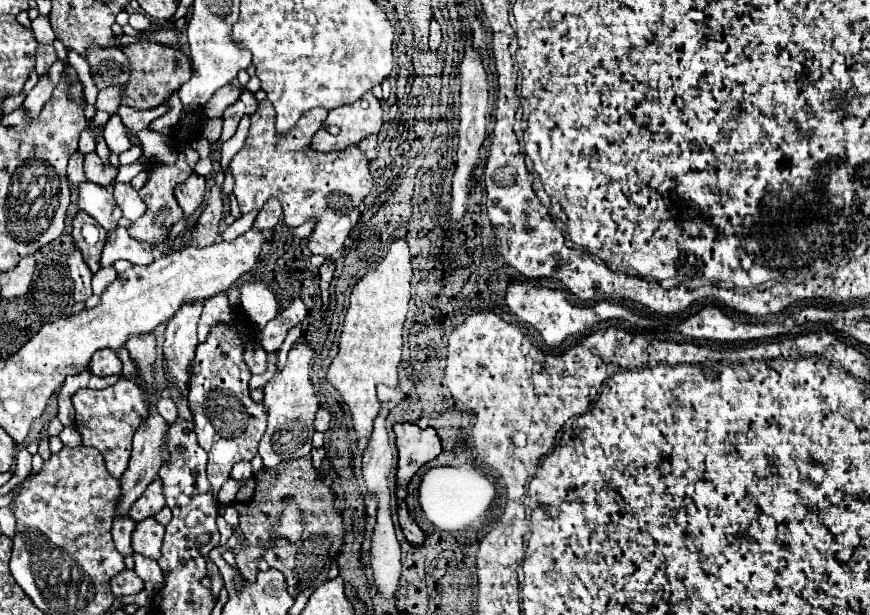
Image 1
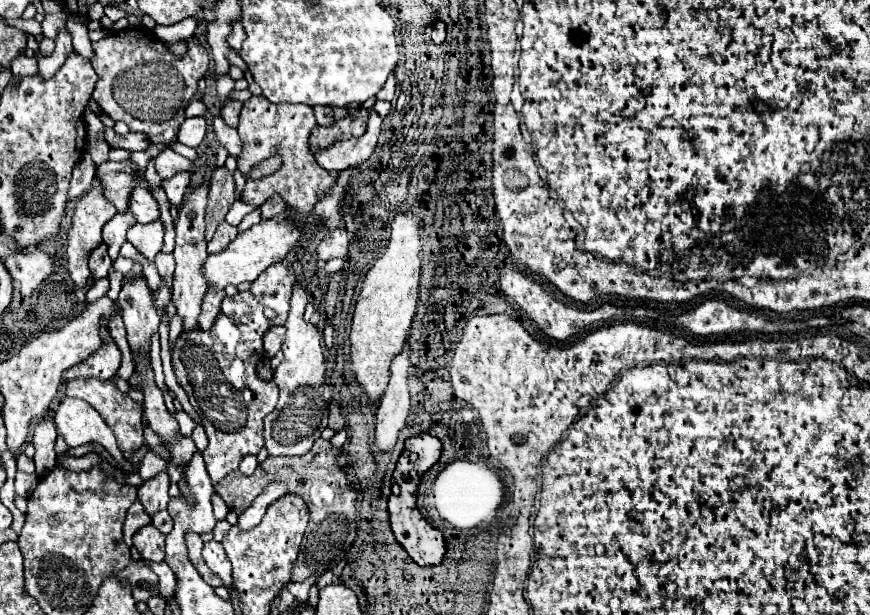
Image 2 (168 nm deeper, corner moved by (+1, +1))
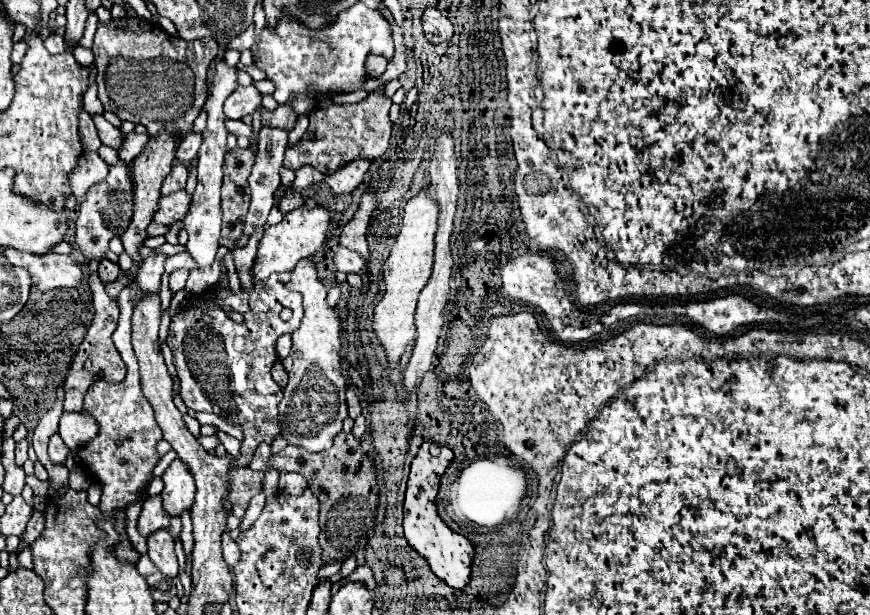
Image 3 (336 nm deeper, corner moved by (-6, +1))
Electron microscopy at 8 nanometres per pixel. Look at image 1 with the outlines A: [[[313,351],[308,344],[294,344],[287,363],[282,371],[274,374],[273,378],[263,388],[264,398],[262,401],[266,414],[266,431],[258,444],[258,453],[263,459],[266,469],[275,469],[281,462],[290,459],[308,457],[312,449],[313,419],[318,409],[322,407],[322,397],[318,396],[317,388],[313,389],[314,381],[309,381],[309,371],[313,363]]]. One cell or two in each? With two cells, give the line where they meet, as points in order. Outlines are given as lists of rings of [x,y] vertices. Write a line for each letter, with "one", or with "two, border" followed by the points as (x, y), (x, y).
A: one

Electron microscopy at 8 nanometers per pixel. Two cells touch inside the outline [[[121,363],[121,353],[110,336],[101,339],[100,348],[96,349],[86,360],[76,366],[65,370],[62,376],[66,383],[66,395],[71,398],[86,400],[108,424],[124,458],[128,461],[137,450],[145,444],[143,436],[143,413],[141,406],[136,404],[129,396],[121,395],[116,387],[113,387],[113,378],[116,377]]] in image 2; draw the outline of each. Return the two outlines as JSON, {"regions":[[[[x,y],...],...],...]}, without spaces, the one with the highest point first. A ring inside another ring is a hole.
{"regions":[[[[110,336],[101,339],[100,348],[96,349],[86,360],[76,366],[65,370],[62,376],[63,382],[69,382],[75,378],[98,378],[99,380],[113,381],[121,363],[121,353]]],[[[75,378],[66,383],[66,395],[71,398],[86,400],[108,424],[124,458],[128,461],[137,450],[145,444],[143,436],[143,413],[141,406],[136,404],[129,396],[121,395],[113,381],[99,380],[98,378]]]]}

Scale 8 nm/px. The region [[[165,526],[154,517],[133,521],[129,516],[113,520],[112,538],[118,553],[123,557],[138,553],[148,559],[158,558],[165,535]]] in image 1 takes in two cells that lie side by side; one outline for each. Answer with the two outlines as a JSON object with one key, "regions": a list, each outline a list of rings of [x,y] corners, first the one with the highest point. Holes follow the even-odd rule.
{"regions":[[[[129,516],[116,517],[113,520],[112,538],[118,553],[123,557],[133,555],[131,546],[131,537],[135,529],[136,521],[133,521]]],[[[147,517],[143,521],[136,522],[131,537],[133,552],[156,560],[161,553],[165,530],[165,526],[154,517]]]]}

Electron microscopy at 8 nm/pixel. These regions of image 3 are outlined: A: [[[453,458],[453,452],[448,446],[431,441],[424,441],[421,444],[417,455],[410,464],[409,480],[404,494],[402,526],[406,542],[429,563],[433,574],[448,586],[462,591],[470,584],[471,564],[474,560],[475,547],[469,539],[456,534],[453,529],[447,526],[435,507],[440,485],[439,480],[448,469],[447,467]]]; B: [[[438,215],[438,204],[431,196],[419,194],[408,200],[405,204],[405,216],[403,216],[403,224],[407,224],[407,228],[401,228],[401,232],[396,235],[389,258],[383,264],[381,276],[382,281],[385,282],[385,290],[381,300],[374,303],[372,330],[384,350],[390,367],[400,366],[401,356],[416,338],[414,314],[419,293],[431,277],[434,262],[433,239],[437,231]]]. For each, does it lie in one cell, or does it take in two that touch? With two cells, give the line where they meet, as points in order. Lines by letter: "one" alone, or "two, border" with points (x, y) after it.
A: one
B: one

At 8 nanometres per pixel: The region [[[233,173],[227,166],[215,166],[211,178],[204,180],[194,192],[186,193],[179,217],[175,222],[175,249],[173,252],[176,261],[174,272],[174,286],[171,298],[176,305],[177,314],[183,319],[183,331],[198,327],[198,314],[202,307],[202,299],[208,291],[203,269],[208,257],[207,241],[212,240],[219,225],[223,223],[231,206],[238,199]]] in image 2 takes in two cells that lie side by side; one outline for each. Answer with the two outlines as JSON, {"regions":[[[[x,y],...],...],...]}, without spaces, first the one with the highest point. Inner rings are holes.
{"regions":[[[[215,166],[210,178],[207,212],[205,217],[205,240],[212,240],[219,225],[223,223],[231,206],[238,199],[233,173],[227,166]]],[[[204,180],[194,192],[186,193],[186,197],[181,207],[179,207],[179,217],[175,222],[175,249],[173,252],[176,261],[174,272],[174,286],[171,298],[176,305],[177,314],[183,319],[183,331],[198,327],[198,314],[202,307],[202,299],[208,291],[208,283],[205,280],[203,269],[207,252],[206,212],[211,181]]]]}

